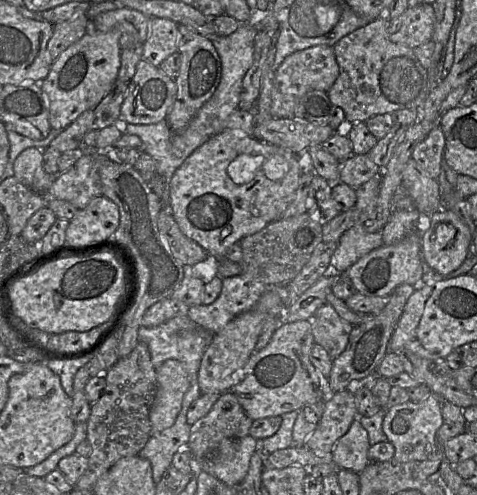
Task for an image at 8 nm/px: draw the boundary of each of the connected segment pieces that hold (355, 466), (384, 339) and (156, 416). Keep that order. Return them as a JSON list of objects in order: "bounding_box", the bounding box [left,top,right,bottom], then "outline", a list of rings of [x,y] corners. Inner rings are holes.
[{"bounding_box":[332,419,371,473],"outline":[[[355,419],[349,430],[335,443],[332,461],[336,468],[361,473],[371,462],[368,457],[369,438],[360,420]]]},{"bounding_box":[328,284,414,392],"outline":[[[403,284],[398,286],[389,295],[390,300],[381,312],[367,314],[362,322],[353,325],[345,350],[332,363],[332,369],[328,377],[331,392],[343,391],[350,382],[359,382],[361,379],[376,374],[380,362],[387,353],[389,340],[404,311],[407,300],[414,291],[414,285]]]},{"bounding_box":[149,359,190,436],"outline":[[[168,359],[156,370],[158,390],[149,412],[151,436],[170,428],[181,410],[185,393],[190,387],[183,364]]]}]

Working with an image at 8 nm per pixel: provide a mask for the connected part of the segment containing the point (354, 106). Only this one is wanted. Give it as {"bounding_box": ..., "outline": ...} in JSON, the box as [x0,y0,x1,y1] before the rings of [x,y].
{"bounding_box":[327,19,430,123],"outline":[[[390,19],[372,20],[333,46],[339,76],[327,95],[334,106],[343,109],[350,123],[365,122],[372,116],[398,110],[417,109],[430,93],[428,70],[421,65],[413,49],[390,40],[389,25]]]}

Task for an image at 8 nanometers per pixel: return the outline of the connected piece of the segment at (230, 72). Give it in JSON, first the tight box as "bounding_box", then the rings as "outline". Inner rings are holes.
{"bounding_box":[127,23,258,209],"outline":[[[240,23],[238,29],[228,36],[207,37],[216,48],[222,64],[220,83],[212,97],[199,109],[181,133],[171,130],[166,120],[155,124],[127,124],[128,134],[137,135],[144,144],[144,151],[156,161],[156,172],[151,189],[168,209],[169,185],[175,171],[209,138],[218,133],[220,123],[238,109],[243,78],[253,63],[254,41],[258,31],[249,23]]]}

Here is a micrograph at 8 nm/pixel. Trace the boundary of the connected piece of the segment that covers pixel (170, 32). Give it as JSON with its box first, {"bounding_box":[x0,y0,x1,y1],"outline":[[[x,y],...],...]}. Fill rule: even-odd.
{"bounding_box":[143,17,179,67],"outline":[[[152,17],[149,35],[143,43],[143,59],[158,67],[167,57],[178,51],[179,26],[170,19]]]}

